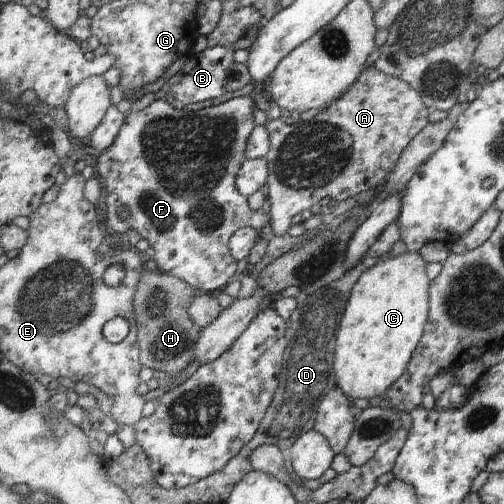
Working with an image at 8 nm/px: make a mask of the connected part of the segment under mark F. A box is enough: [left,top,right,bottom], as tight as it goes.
[96,89,269,293]

